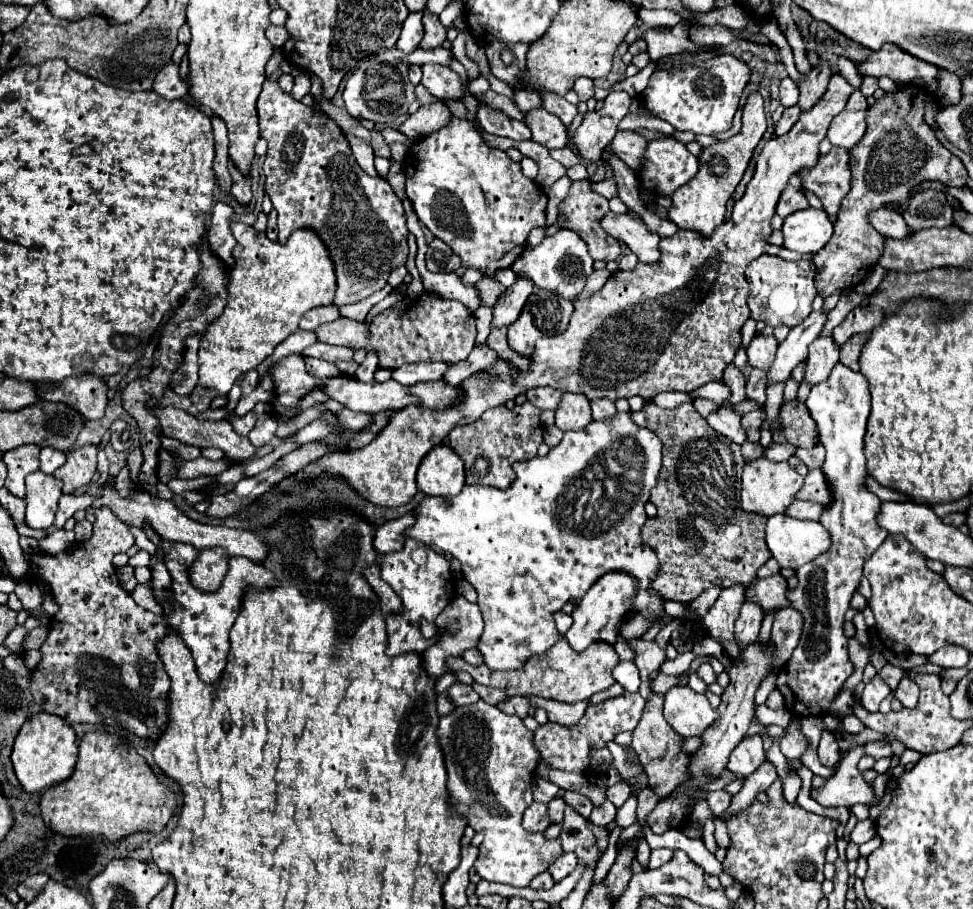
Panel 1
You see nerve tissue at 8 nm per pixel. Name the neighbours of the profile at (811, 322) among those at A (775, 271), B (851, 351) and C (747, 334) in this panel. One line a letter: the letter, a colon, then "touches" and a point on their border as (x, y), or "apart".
A: touches (800, 321)
B: apart
C: apart

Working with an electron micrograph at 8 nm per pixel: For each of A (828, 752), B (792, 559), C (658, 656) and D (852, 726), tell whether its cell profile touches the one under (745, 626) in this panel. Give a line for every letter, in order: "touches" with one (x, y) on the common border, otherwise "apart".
A: apart
B: apart
C: apart
D: apart

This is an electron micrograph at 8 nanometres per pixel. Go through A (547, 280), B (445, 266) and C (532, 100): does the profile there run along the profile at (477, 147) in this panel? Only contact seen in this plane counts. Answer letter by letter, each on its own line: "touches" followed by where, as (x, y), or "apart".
A: touches (519, 256)
B: touches (450, 248)
C: apart

